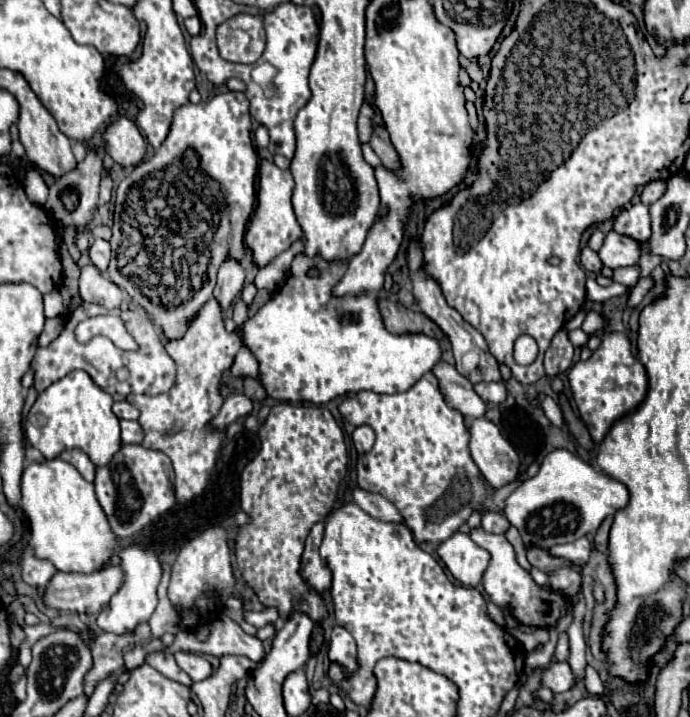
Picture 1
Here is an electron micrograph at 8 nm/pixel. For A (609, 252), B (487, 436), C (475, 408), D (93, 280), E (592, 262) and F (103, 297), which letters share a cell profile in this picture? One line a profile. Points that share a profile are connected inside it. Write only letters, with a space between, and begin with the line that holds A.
A
B
C
D F
E

